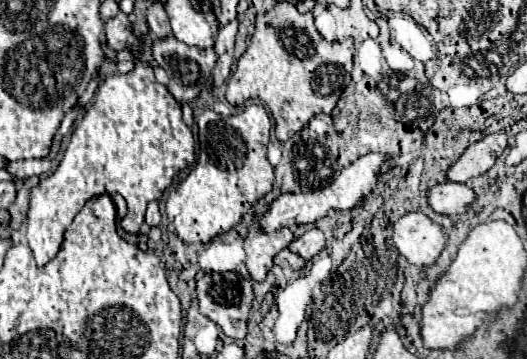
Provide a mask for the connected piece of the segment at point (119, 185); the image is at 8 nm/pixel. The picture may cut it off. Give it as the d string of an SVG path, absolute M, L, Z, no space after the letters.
M131 49L131 53L135 67L99 85L93 105L75 127L59 167L29 193L27 241L39 267L59 253L63 233L89 199L103 193L121 193L129 207L121 227L127 233L139 233L147 203L159 201L175 175L195 161L193 133L181 119L181 105L155 79L153 67L139 61L139 51Z

